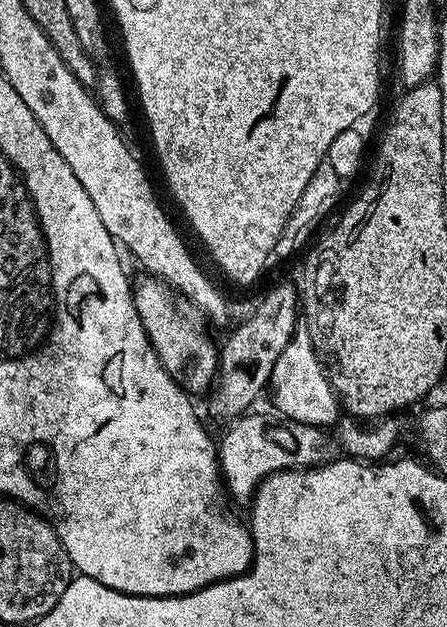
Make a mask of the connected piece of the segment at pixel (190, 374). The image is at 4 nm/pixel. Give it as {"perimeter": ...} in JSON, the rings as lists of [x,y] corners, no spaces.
{"perimeter":[[[157,279],[145,280],[146,281],[140,282],[139,285],[137,282],[137,284],[133,286],[133,291],[136,311],[140,315],[140,323],[144,327],[144,331],[148,335],[150,346],[156,351],[156,355],[160,359],[164,371],[168,371],[168,375],[176,384],[181,385],[183,389],[189,391],[191,394],[202,392],[205,394],[207,390],[215,384],[218,376],[219,346],[216,344],[216,341],[214,345],[213,339],[206,334],[206,329],[200,322],[189,321],[189,319],[178,310],[178,305],[174,302],[176,297],[170,286],[165,285],[163,281]]]}

